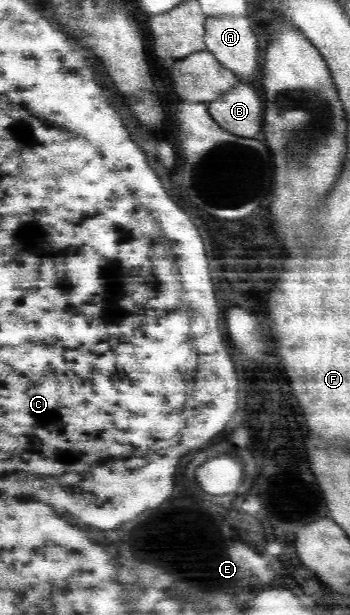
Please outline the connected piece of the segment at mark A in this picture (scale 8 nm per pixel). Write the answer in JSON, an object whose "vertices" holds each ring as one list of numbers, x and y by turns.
{"vertices":[[211,16,205,23,204,43,207,51,211,51,215,58,229,70,237,72,237,76,253,76,257,72,259,62,259,50,257,50,257,39,247,16]]}

